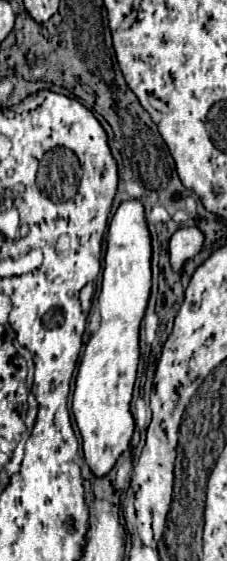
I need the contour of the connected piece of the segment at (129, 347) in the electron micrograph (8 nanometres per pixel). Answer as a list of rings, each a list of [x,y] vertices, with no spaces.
[[[139,200],[123,202],[107,230],[107,252],[101,294],[97,300],[101,312],[101,326],[91,334],[85,354],[79,364],[75,392],[73,392],[73,416],[83,438],[85,462],[91,472],[101,478],[127,450],[135,420],[129,404],[133,396],[133,384],[139,364],[139,326],[147,308],[151,292],[151,236],[145,222],[145,210]]]

